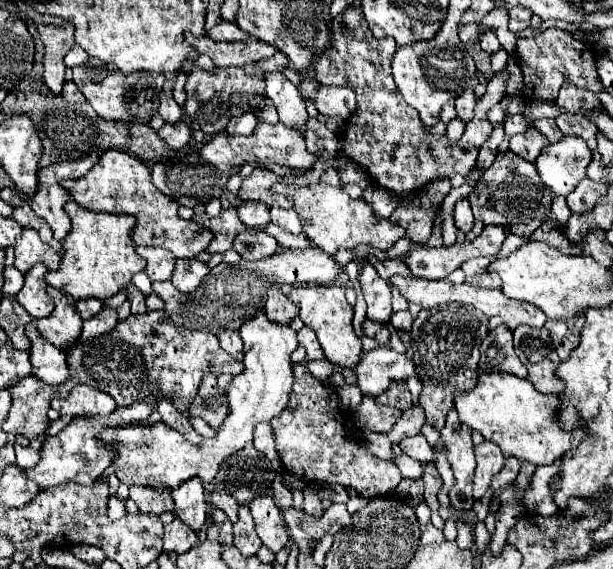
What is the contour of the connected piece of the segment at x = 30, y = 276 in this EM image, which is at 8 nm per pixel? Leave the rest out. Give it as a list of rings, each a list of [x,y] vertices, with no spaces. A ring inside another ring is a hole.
[[[34,264],[24,274],[24,286],[16,294],[16,302],[22,304],[32,318],[46,318],[52,312],[52,300],[46,294],[44,274],[46,274],[44,264]]]

